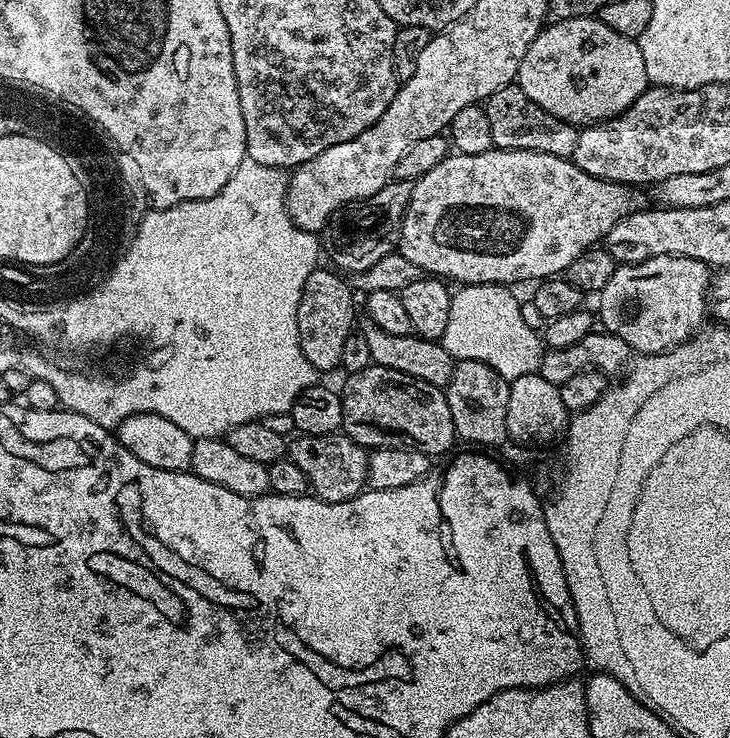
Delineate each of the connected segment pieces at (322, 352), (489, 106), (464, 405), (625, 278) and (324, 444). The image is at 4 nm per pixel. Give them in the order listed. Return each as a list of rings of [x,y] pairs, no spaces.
[[[317,266],[306,278],[302,298],[298,302],[298,342],[306,362],[316,368],[317,373],[337,371],[342,358],[342,345],[354,330],[352,324],[352,296],[354,289],[339,271],[327,272],[324,266]]]
[[[515,82],[494,91],[483,101],[483,105],[490,122],[490,138],[496,148],[530,150],[571,158],[574,146],[578,146],[580,128],[570,122],[562,122],[562,118],[554,118],[554,114],[546,114],[538,102],[530,102],[530,98],[522,94],[519,84]]]
[[[456,360],[452,366],[452,373],[450,374],[450,382],[448,383],[447,388],[444,389],[444,397],[448,399],[448,405],[450,406],[450,418],[454,418],[454,426],[456,427],[457,437],[461,441],[468,438],[472,438],[476,446],[484,446],[480,444],[500,444],[503,440],[507,441],[509,435],[507,432],[507,402],[510,399],[510,390],[509,390],[509,381],[505,380],[502,374],[498,374],[490,366],[484,365],[480,361],[468,361],[468,360]]]
[[[660,256],[652,257],[646,261],[638,261],[637,264],[623,264],[621,263],[614,270],[613,276],[610,278],[610,282],[606,282],[606,286],[598,294],[598,300],[600,300],[600,316],[598,312],[598,320],[602,323],[603,331],[613,332],[618,338],[622,338],[622,342],[626,342],[629,349],[636,354],[655,354],[657,352],[669,352],[670,349],[676,348],[679,344],[685,344],[693,336],[697,335],[701,331],[699,329],[704,324],[704,316],[709,315],[708,311],[708,282],[710,279],[710,268],[707,264],[704,264],[700,260],[695,260],[690,257],[682,256]]]
[[[300,434],[287,445],[286,456],[294,462],[294,466],[298,466],[298,470],[302,470],[302,474],[308,479],[308,487],[316,499],[326,502],[346,502],[353,500],[359,492],[365,491],[368,483],[369,453],[364,452],[363,446],[356,443],[360,442],[347,434],[331,436]]]

